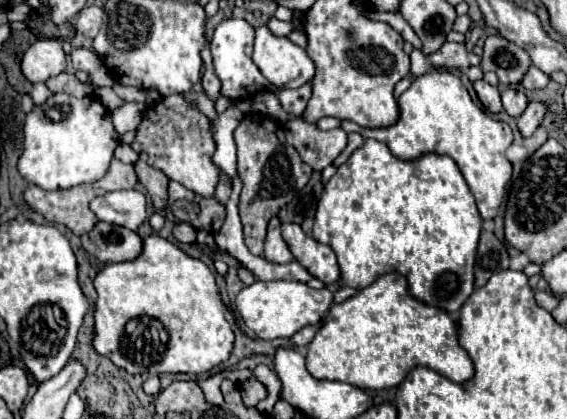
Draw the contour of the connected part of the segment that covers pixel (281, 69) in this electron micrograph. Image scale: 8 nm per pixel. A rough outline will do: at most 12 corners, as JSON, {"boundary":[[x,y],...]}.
{"boundary":[[255,28],[253,62],[275,86],[299,88],[313,60],[287,36]]}

